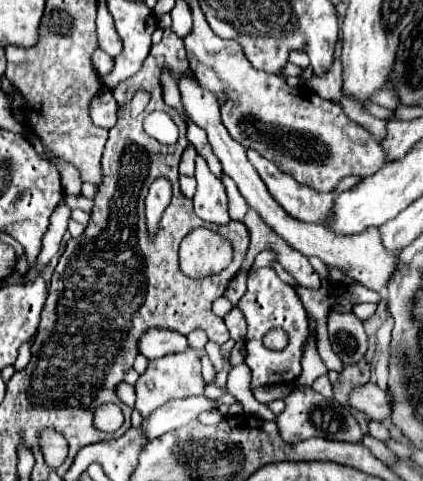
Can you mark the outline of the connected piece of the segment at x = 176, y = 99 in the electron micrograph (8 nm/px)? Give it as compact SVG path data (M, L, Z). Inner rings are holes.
M168 71L162 73L162 87L164 87L164 99L166 99L166 103L172 105L172 107L178 107L180 113L186 117L186 113L184 113L184 109L182 109L182 103L180 103L180 91L178 91L178 87L176 87L174 77L172 77Z

